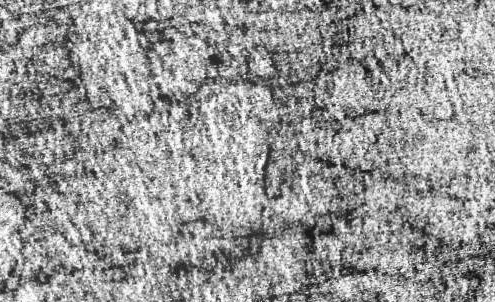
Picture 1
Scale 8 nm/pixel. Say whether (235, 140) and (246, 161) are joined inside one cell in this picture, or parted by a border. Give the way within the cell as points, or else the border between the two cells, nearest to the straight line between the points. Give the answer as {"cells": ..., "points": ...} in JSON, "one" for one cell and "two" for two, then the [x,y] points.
{"cells":"one","points":[[249,149]]}

